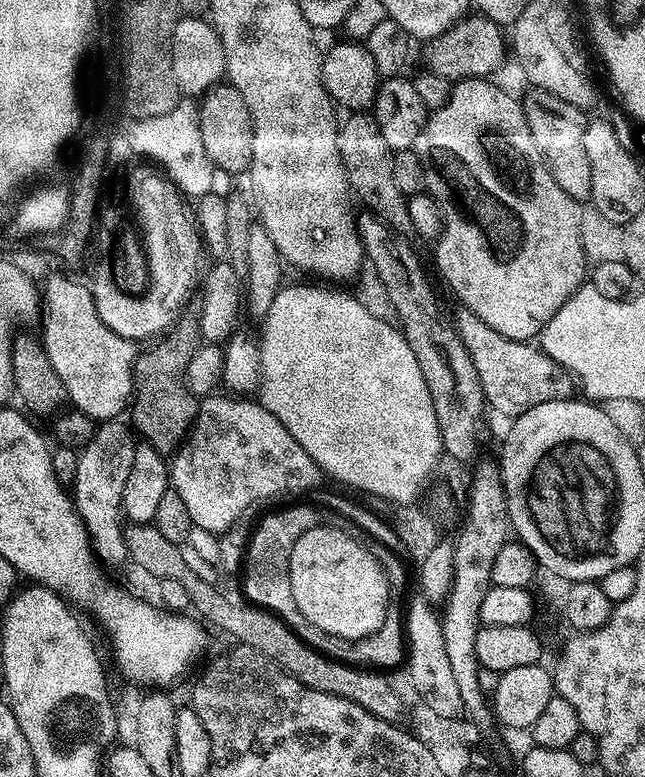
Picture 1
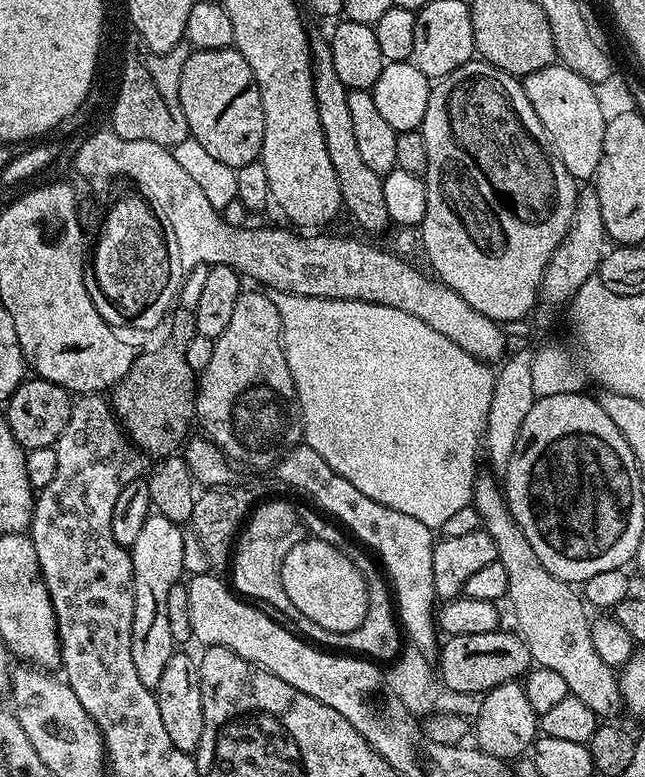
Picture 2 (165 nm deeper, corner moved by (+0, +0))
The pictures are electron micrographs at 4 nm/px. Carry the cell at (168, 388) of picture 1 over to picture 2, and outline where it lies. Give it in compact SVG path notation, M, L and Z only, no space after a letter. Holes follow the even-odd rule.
M177 307L171 313L171 316L173 315L172 329L168 332L168 340L162 341L157 348L152 348L149 352L141 351L130 366L130 370L126 370L126 374L110 392L110 403L112 411L116 413L116 419L119 420L121 428L128 435L128 439L145 457L159 458L179 453L182 445L189 439L190 433L188 431L191 430L192 424L194 428L196 420L198 376L197 373L190 370L190 362L186 362L186 346L190 346L190 338L198 335L196 314L191 307L179 308Z

